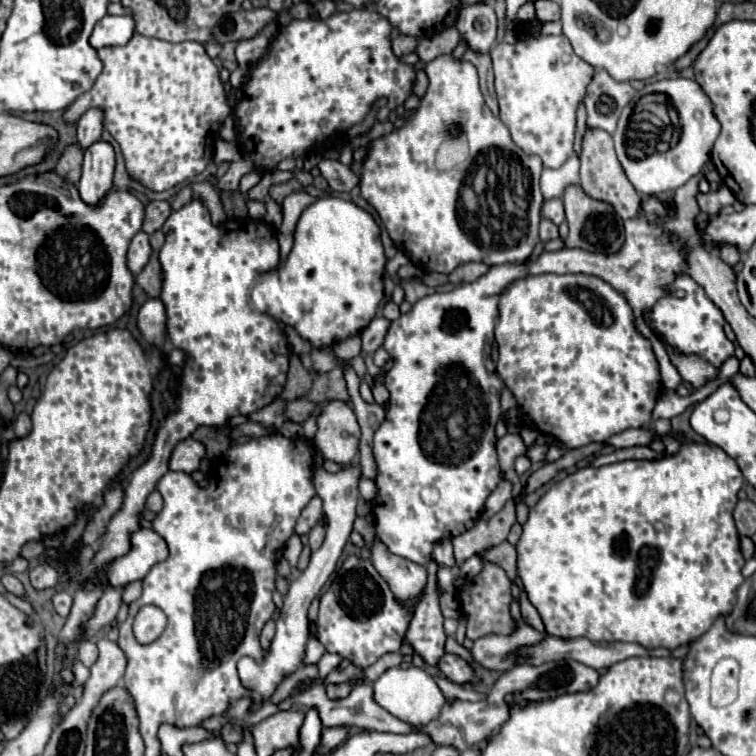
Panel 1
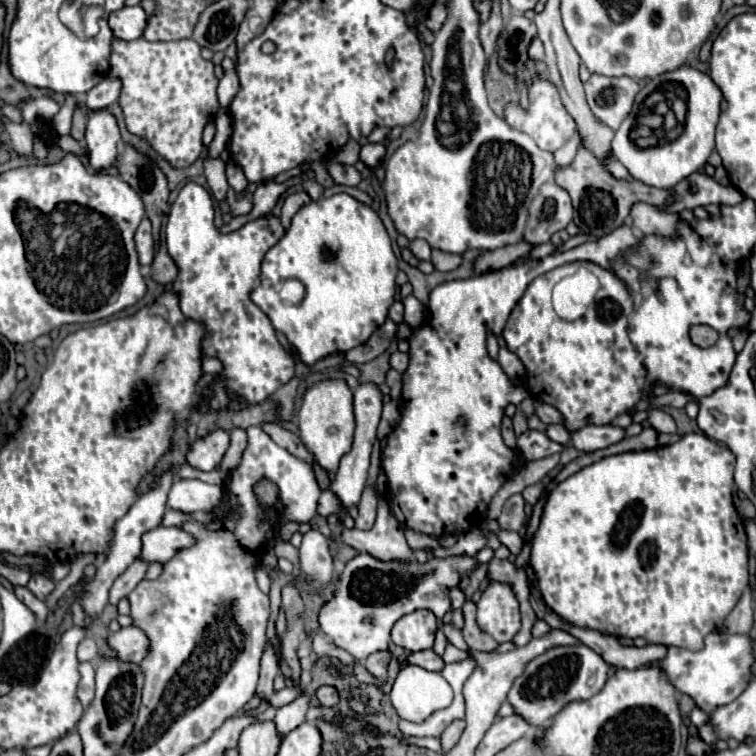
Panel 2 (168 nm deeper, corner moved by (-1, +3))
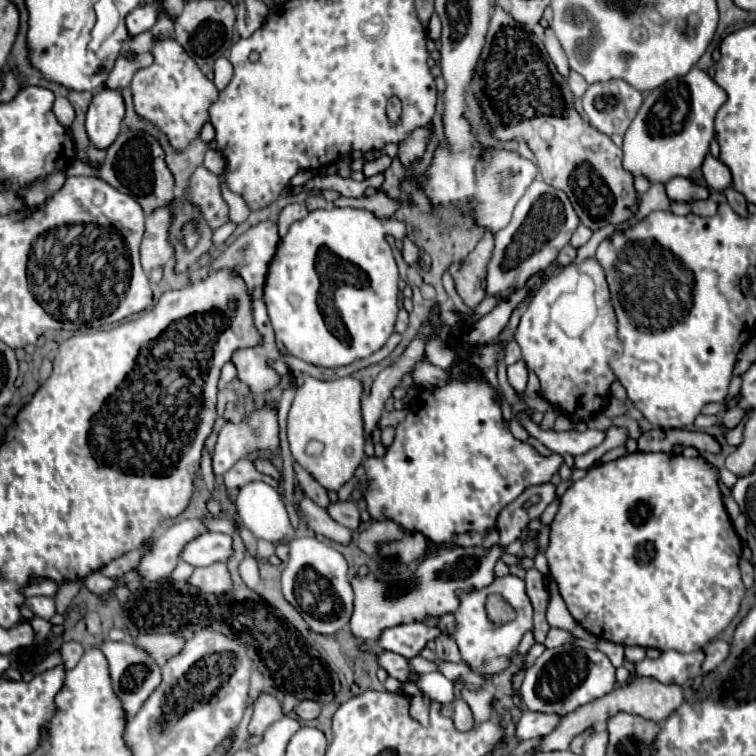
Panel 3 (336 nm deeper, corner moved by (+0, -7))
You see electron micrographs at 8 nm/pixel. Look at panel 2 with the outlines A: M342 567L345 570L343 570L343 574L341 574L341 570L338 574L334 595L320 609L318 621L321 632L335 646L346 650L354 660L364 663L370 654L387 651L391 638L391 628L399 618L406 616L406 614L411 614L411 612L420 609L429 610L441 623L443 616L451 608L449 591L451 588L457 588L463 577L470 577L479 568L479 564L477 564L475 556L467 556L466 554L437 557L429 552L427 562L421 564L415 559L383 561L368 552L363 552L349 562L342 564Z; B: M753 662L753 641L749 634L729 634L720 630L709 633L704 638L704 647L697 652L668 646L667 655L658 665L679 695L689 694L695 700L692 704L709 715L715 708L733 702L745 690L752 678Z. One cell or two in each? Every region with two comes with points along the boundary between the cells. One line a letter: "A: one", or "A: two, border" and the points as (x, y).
A: one
B: one

